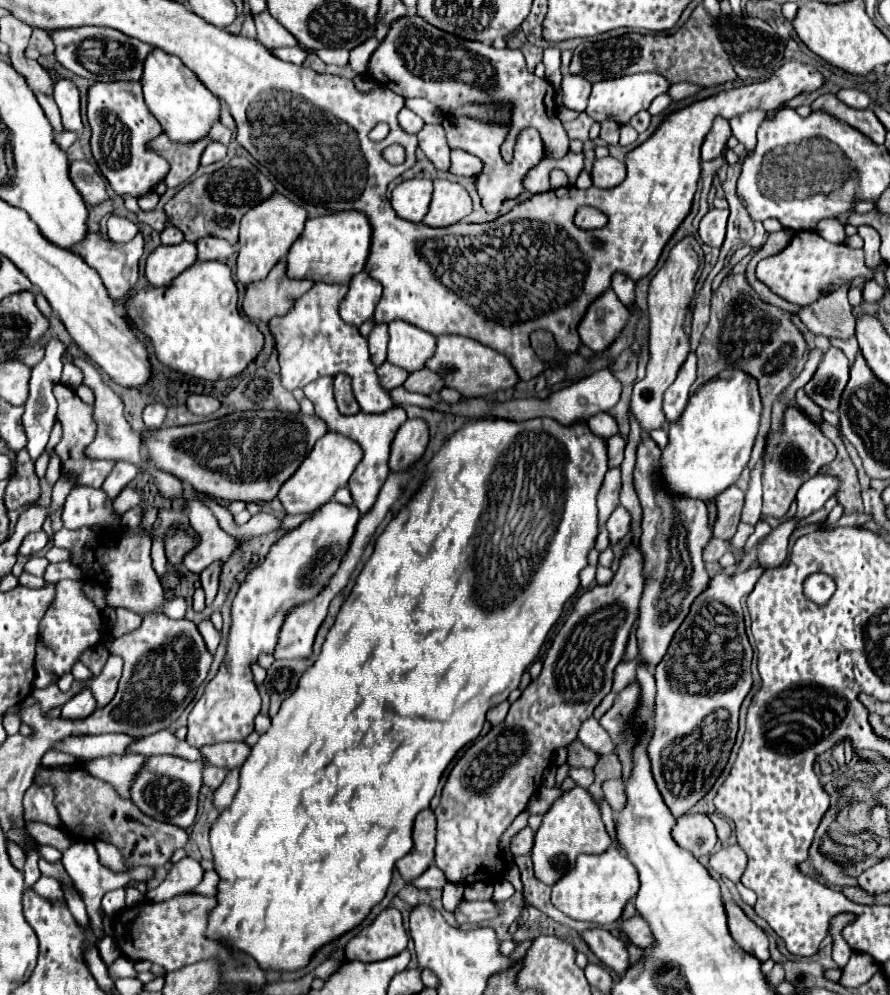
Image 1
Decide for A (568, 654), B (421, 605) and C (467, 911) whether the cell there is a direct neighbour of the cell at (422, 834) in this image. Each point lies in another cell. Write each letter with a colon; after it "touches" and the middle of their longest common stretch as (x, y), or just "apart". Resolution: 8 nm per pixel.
A: touches (436, 835)
B: touches (412, 837)
C: apart

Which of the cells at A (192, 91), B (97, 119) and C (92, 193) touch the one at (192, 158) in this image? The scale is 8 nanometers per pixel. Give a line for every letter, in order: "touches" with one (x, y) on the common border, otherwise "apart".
A: touches (182, 141)
B: touches (158, 153)
C: apart

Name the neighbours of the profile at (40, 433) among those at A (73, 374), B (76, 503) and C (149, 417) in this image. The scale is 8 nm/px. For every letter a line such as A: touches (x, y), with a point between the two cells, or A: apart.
A: touches (62, 371)
B: apart
C: apart

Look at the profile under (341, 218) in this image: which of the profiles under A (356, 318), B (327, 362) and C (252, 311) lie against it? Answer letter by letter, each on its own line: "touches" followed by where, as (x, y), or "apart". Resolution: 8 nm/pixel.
A: touches (355, 275)
B: touches (332, 283)
C: touches (296, 278)

